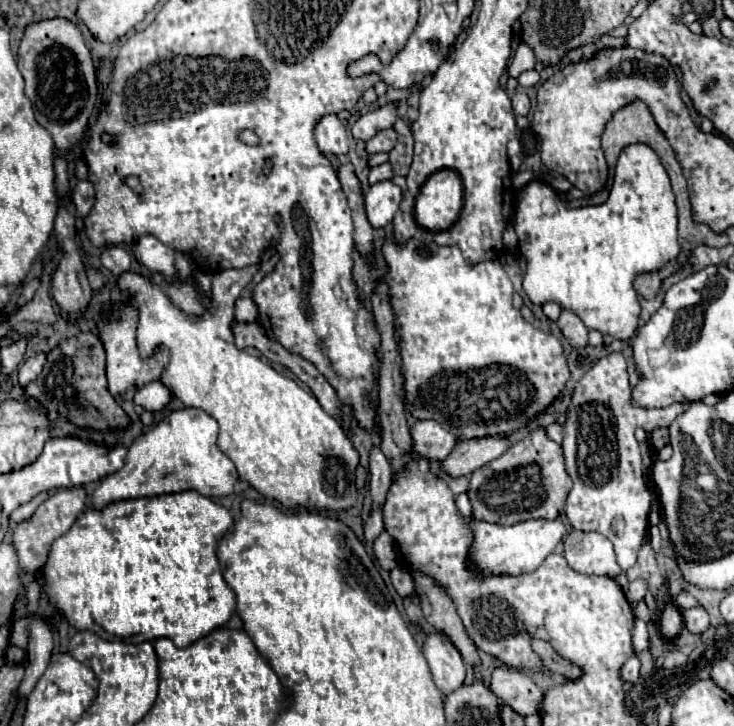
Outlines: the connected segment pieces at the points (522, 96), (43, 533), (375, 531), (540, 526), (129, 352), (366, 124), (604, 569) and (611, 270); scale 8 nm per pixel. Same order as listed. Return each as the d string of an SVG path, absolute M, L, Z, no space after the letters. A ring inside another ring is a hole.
M517 92L511 100L513 100L513 110L515 110L515 114L527 116L527 112L529 112L529 108L531 108L527 94L525 94L525 92Z
M75 486L75 488L61 488L61 490L55 490L39 508L37 512L29 518L29 520L23 520L17 524L15 532L13 532L13 546L19 554L19 566L23 570L29 570L29 572L35 572L35 570L41 570L45 560L47 560L47 554L49 554L49 548L51 548L51 542L65 534L71 524L75 522L75 518L85 510L85 502L87 502L87 492L85 488L81 486Z
M377 506L369 512L369 518L365 522L365 540L371 544L381 532L385 532L383 526L383 506Z
M465 494L457 496L457 510L463 516L463 520L469 524L469 530L473 534L467 568L477 578L521 576L525 572L533 572L565 536L565 526L561 524L561 520L519 522L517 526L497 526L497 524L477 522L471 518L471 506L469 506L469 498Z
M121 306L121 310L117 310L109 322L105 322L101 326L101 342L105 346L107 352L107 380L109 380L109 392L121 394L125 392L129 386L145 386L153 380L159 380L161 370L167 366L169 362L169 352L165 348L159 348L155 352L153 358L143 360L137 352L137 344L135 344L135 328L137 328L137 310L127 306Z
M389 104L389 106L383 106L375 112L369 112L369 114L363 114L351 128L353 132L353 138L355 140L371 140L379 130L385 130L385 128L391 128L393 122L395 122L397 114L395 114L395 106Z
M573 530L565 538L565 558L569 566L581 574L615 578L621 572L613 544L601 534Z
M629 144L623 148L617 160L611 194L607 202L601 206L589 206L577 210L559 208L559 212L549 218L543 214L541 206L531 206L533 202L535 198L531 202L523 202L523 206L517 204L515 222L513 222L513 228L519 236L521 254L527 260L523 290L527 292L531 302L533 304L545 304L549 300L557 302L561 308L577 310L577 314L581 314L581 320L585 322L587 328L595 328L601 334L611 334L617 340L629 340L637 330L639 312L641 312L639 298L633 288L633 276L639 272L655 272L679 254L675 196L671 190L669 174L661 164L659 156L655 154L655 150L647 144ZM531 208L537 208L537 214L533 214Z

